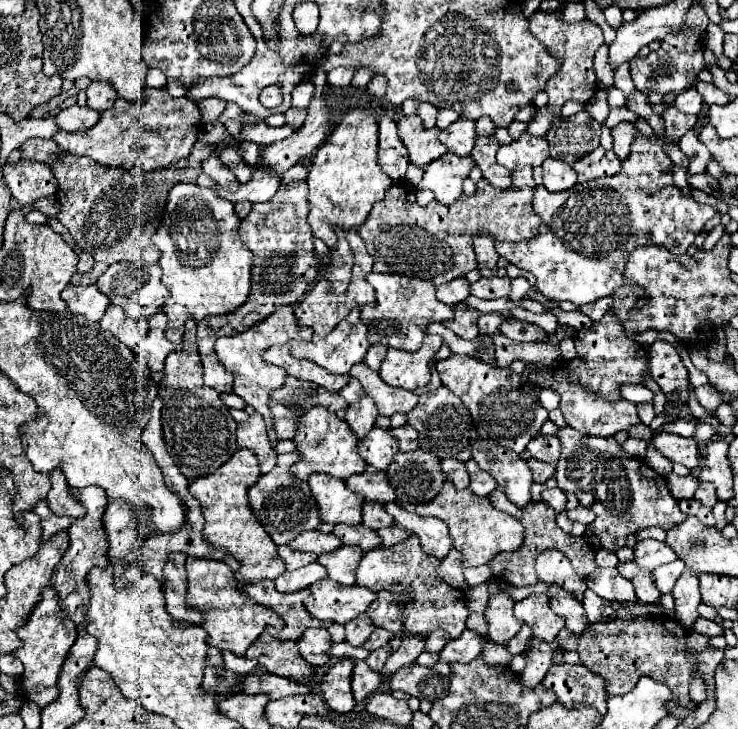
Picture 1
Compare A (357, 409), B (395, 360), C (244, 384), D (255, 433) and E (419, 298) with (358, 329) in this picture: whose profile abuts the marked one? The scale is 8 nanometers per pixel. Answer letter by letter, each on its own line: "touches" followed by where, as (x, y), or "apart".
A: apart
B: apart
C: touches (291, 339)
D: apart
E: touches (365, 324)

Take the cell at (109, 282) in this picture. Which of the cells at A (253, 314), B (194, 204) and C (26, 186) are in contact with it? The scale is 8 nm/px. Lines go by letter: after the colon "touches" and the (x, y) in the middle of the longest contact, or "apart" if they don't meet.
A: apart
B: touches (163, 284)
C: apart

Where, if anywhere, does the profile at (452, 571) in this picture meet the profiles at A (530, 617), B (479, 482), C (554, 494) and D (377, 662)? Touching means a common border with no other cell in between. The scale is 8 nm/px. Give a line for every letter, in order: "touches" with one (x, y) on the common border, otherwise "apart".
A: apart
B: apart
C: apart
D: apart

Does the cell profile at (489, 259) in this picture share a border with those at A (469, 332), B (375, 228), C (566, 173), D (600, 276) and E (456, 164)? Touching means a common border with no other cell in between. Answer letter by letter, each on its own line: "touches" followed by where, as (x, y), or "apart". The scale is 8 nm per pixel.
A: apart
B: touches (473, 245)
C: apart
D: touches (496, 250)
E: apart

